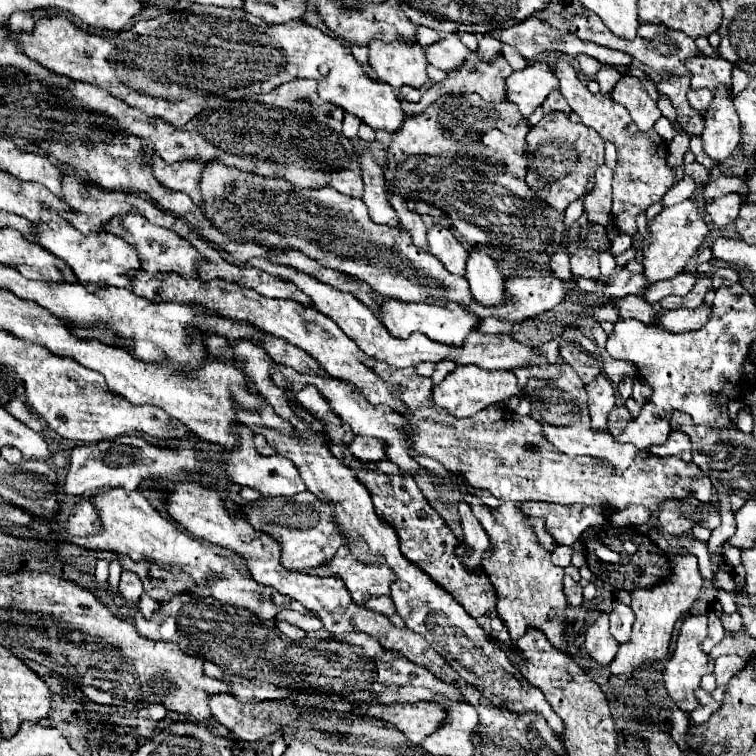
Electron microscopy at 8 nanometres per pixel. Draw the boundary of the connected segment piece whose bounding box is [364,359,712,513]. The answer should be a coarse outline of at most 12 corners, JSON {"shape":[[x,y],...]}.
{"shape":[[364,363],[406,405],[412,449],[500,501],[644,505],[710,479],[648,451],[624,473],[556,451],[528,415],[432,407],[414,369]]}

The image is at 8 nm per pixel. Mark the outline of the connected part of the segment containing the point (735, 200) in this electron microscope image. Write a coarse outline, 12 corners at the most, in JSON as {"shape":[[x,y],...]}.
{"shape":[[728,193],[706,205],[714,225],[736,221],[742,195]]}

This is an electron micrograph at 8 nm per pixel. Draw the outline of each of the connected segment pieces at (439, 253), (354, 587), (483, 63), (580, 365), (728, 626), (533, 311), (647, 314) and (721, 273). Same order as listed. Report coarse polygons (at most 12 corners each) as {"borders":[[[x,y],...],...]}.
{"borders":[[[442,225],[426,233],[430,253],[454,275],[464,275],[468,251]],[[346,545],[310,569],[342,579],[358,605],[390,595],[396,580],[383,558],[367,565]],[[470,55],[450,71],[440,93],[478,93],[488,103],[506,99],[512,67]],[[574,345],[560,347],[584,383],[600,375],[600,363]],[[716,611],[726,631],[742,631],[740,615]],[[506,277],[514,303],[470,311],[520,323],[552,309],[570,295],[574,281],[546,277]],[[640,297],[614,299],[622,319],[654,323],[658,311]],[[730,267],[712,273],[712,287],[738,283],[738,273]]]}

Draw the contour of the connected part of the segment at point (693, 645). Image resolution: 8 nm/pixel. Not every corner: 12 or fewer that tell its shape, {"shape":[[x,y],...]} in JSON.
{"shape":[[704,615],[682,621],[676,649],[664,663],[664,687],[690,713],[706,673],[700,649],[708,633]]}

